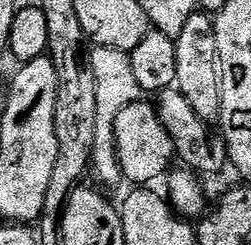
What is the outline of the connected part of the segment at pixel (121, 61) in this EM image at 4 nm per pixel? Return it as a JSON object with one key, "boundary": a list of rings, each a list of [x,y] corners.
{"boundary":[[[94,46],[89,51],[89,64],[95,73],[95,145],[91,149],[92,170],[109,187],[117,187],[126,182],[123,169],[119,165],[117,146],[115,145],[115,120],[127,105],[138,102],[143,92],[135,73],[131,73],[131,61],[128,54],[119,49]]]}

